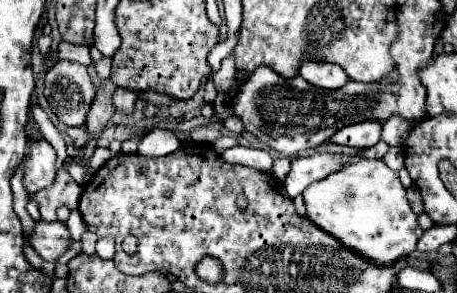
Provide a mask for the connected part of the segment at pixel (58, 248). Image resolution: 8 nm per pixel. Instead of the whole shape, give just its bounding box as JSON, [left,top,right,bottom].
[28,221,72,263]

